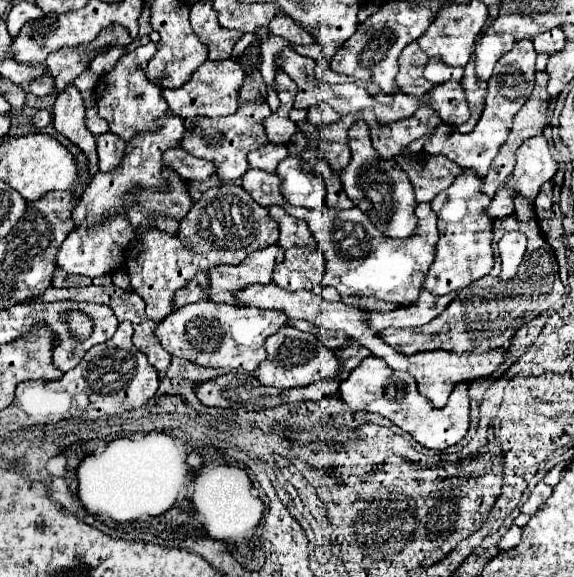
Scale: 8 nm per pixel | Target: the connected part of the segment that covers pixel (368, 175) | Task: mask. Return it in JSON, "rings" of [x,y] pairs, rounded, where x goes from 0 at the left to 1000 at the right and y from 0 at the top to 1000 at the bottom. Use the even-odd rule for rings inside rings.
{"rings":[[[627,206],[610,220],[606,244],[610,244],[613,276],[610,276],[606,289],[596,293],[596,300],[592,300],[592,314],[596,314],[603,338],[676,411],[683,411],[683,414],[714,411],[714,404],[721,404],[721,397],[725,397],[725,373],[721,373],[725,345],[721,345],[721,328],[714,321],[711,303],[697,293],[697,286],[686,276],[669,279],[655,265],[655,258],[648,255],[645,220],[638,217],[638,210]]]}

